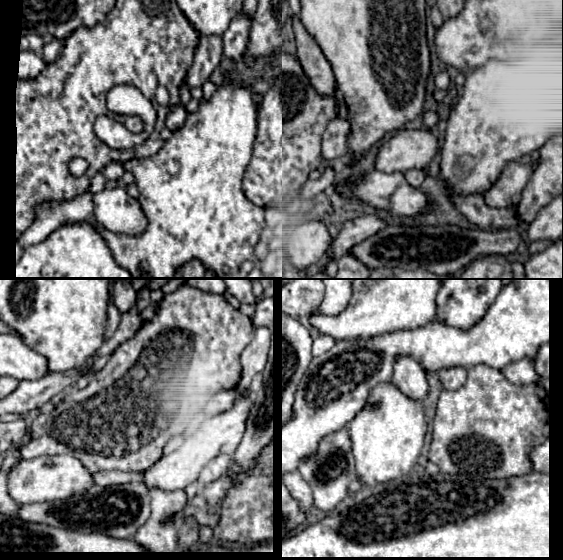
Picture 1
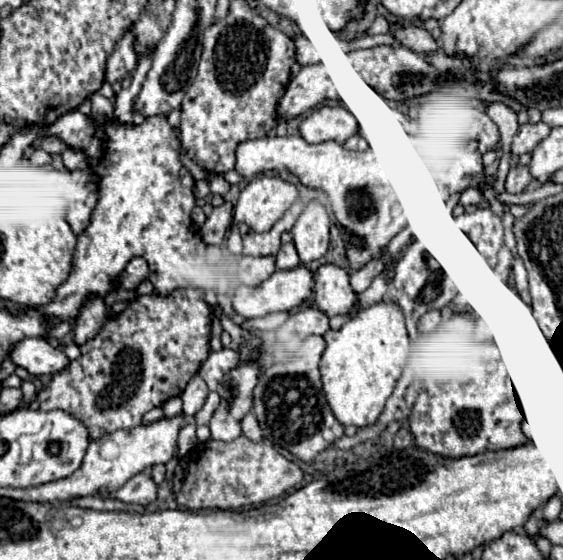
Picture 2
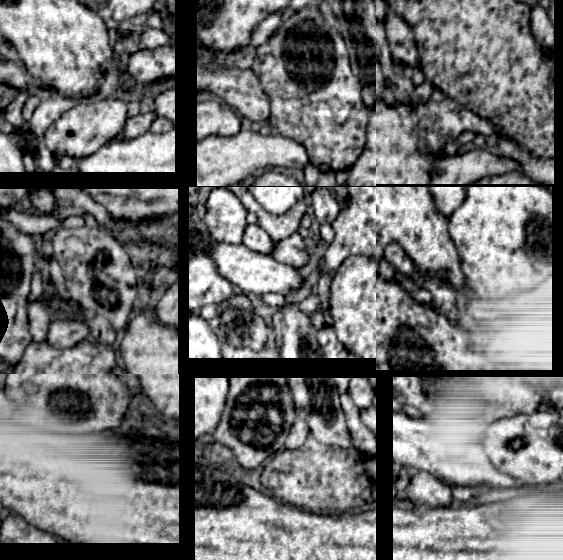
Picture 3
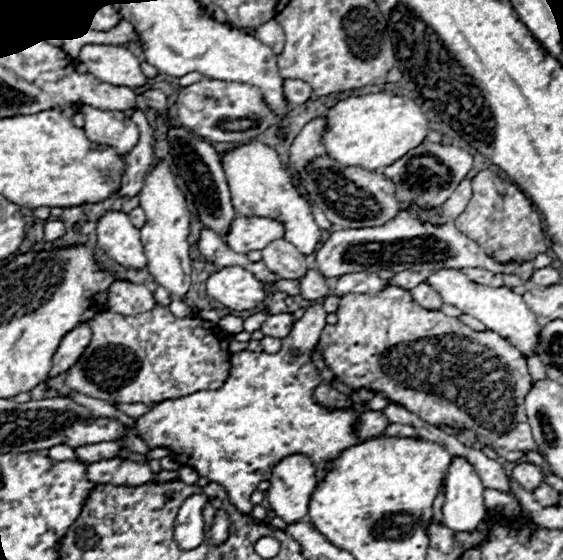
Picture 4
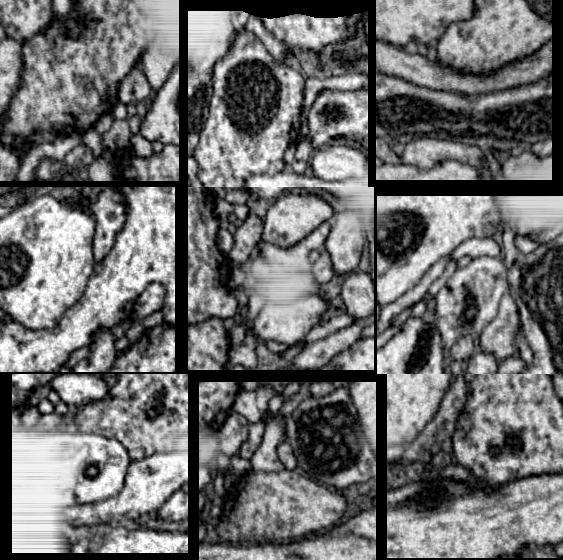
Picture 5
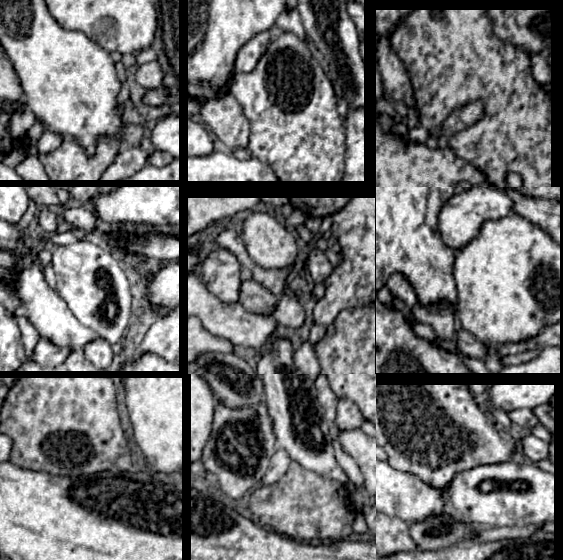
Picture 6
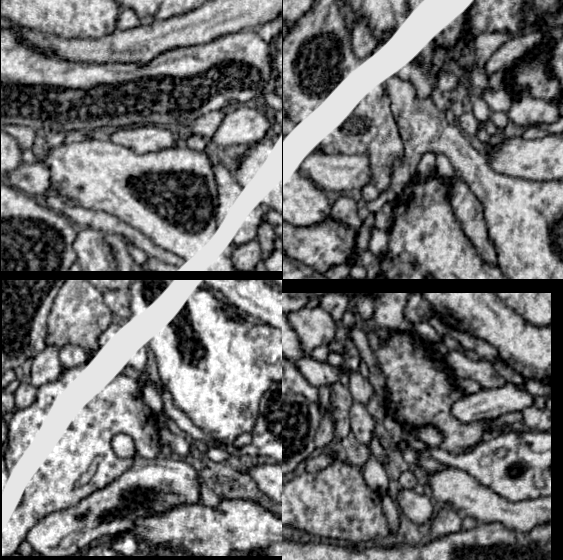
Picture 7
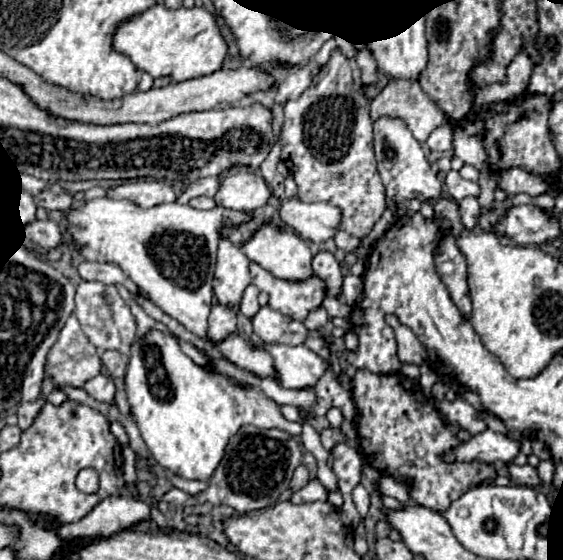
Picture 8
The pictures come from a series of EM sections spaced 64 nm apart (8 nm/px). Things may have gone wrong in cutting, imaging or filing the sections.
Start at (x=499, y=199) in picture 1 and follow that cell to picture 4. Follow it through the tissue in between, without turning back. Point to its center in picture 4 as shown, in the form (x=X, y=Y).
(x=104, y=126)

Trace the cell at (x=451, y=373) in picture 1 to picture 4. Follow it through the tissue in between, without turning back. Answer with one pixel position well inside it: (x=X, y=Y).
(x=297, y=91)

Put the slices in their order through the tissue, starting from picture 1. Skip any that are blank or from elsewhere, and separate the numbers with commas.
1, 4, 6, 3, 2, 5, 8, 7

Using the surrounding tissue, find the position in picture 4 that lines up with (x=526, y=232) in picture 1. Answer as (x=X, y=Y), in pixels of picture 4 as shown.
(x=144, y=91)

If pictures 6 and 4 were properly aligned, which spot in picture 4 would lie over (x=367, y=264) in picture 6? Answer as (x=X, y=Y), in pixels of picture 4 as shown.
(x=289, y=371)

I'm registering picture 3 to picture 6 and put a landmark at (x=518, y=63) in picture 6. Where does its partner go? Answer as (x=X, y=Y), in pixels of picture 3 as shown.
(x=519, y=14)

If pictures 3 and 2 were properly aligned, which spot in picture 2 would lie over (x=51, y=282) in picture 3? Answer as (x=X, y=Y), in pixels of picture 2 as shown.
(x=507, y=263)

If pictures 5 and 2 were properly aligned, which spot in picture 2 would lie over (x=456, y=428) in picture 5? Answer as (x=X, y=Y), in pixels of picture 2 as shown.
(x=415, y=407)

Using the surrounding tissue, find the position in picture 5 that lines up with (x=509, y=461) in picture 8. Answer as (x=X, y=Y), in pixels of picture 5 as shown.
(x=73, y=406)

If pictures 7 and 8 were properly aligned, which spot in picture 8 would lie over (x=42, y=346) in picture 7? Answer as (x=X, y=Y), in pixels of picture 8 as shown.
(x=33, y=391)

